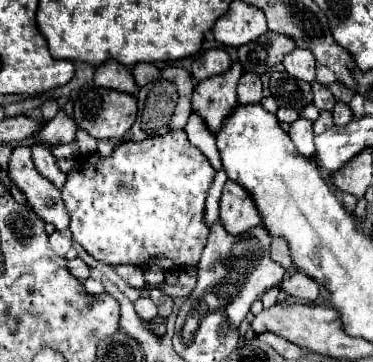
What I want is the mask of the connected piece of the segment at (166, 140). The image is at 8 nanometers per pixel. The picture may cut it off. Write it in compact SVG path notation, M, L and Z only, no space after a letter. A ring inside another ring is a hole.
M177 130L177 132L167 132L163 136L155 136L155 138L147 138L143 142L129 142L125 140L123 144L119 144L113 152L113 156L109 158L101 158L99 154L93 154L93 156L85 156L81 158L81 166L79 170L75 172L69 172L69 178L67 178L67 184L63 188L63 200L65 200L65 206L71 214L71 224L69 224L69 234L75 242L79 242L93 258L105 262L105 264L133 264L133 266L141 266L141 268L149 268L149 266L159 266L161 270L177 270L177 268L183 268L183 266L189 266L189 264L197 264L199 258L201 258L201 252L205 248L205 240L209 236L209 226L203 218L203 204L205 204L205 194L213 182L213 176L215 176L215 170L211 168L209 160L205 158L205 154L195 148L189 140L187 140L187 134L183 130Z

